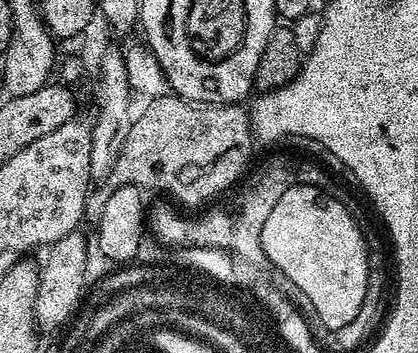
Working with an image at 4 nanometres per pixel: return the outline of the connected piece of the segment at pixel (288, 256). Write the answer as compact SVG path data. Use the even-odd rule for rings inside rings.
M317 186L288 188L264 223L262 246L274 268L312 300L316 316L337 332L361 312L368 289L369 252L359 220L328 193Z

